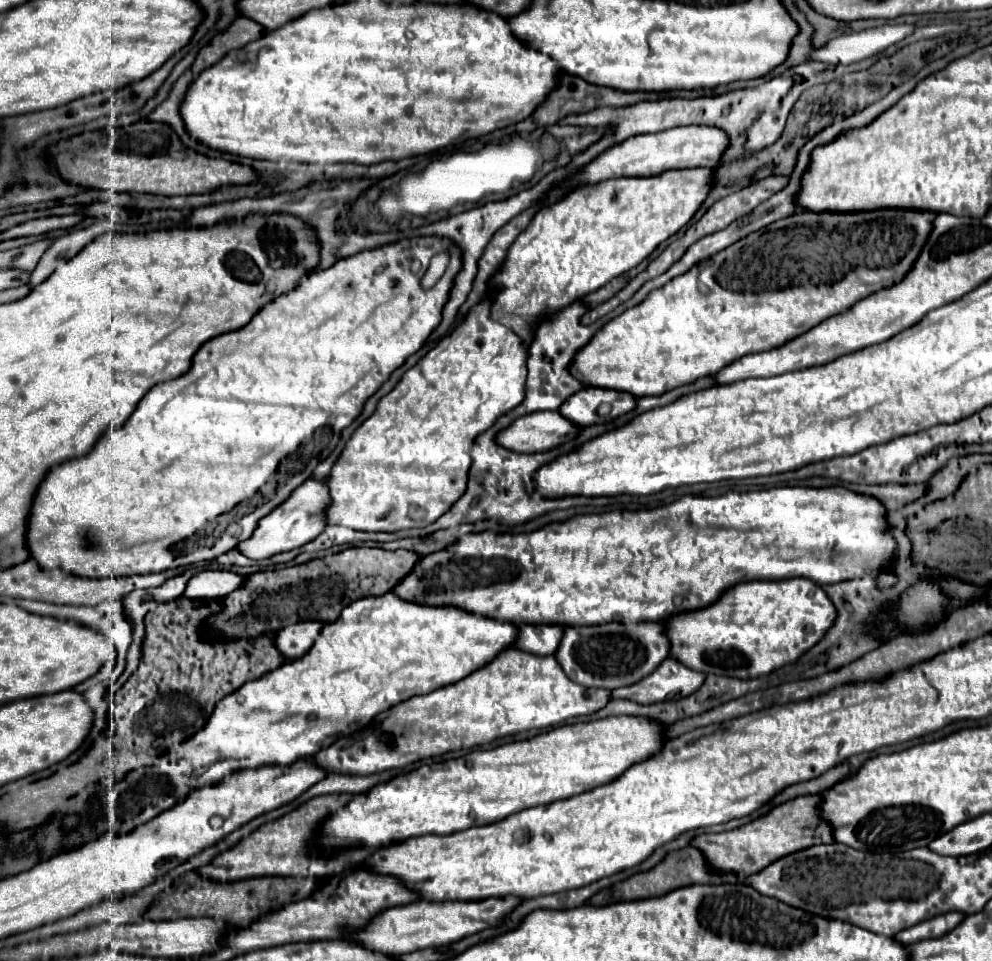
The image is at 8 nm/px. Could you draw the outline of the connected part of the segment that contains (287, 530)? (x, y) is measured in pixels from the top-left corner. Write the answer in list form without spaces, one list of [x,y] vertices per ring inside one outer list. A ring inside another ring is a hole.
[[[305,480],[293,494],[277,506],[273,512],[269,512],[261,522],[257,524],[257,530],[251,534],[251,538],[237,544],[237,550],[245,554],[251,560],[265,560],[279,552],[289,552],[293,548],[299,548],[307,542],[311,542],[315,536],[319,536],[325,530],[325,518],[323,518],[323,506],[329,504],[329,494],[325,482],[317,480]]]

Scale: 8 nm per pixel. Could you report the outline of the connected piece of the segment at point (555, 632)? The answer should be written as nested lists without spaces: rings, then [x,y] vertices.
[[[520,624],[517,627],[517,642],[515,642],[517,648],[537,656],[547,656],[559,648],[565,625]]]

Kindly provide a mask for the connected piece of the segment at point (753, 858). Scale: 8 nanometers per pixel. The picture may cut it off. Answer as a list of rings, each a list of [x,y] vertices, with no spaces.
[[[809,794],[809,796],[799,796],[793,798],[785,804],[775,806],[761,818],[731,830],[731,832],[721,832],[721,834],[703,834],[697,838],[697,848],[701,850],[703,858],[709,862],[709,866],[717,872],[723,874],[743,874],[751,876],[783,854],[797,852],[799,848],[809,848],[815,844],[831,844],[831,826],[825,824],[817,814],[817,804],[819,804],[819,794]]]

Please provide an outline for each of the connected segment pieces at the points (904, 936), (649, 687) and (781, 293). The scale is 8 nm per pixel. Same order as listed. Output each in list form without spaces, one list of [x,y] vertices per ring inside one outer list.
[[[947,912],[947,914],[939,914],[935,918],[929,918],[925,922],[919,922],[907,930],[901,930],[899,934],[893,936],[893,940],[897,940],[899,944],[913,944],[925,938],[937,938],[949,930],[953,930],[953,926],[957,926],[961,920],[965,918],[965,914],[961,912]]]
[[[669,656],[653,674],[649,674],[641,682],[613,690],[613,698],[633,698],[641,704],[681,700],[697,692],[697,688],[701,688],[703,682],[705,674],[691,670]]]
[[[877,210],[877,212],[861,212],[861,218],[845,218],[845,232],[843,234],[819,234],[821,228],[817,226],[815,220],[815,212],[795,212],[789,218],[783,218],[779,222],[769,224],[763,230],[757,230],[753,234],[749,234],[747,238],[735,242],[733,246],[729,246],[725,252],[717,252],[715,256],[699,262],[697,266],[693,266],[689,272],[685,272],[683,276],[673,278],[669,284],[665,284],[663,288],[653,290],[641,304],[637,304],[635,308],[625,310],[623,314],[619,314],[617,318],[609,320],[589,342],[587,346],[579,348],[573,356],[573,362],[569,366],[569,372],[585,386],[585,388],[607,388],[607,390],[617,390],[617,392],[629,392],[635,398],[643,398],[643,396],[659,396],[665,394],[667,390],[679,388],[683,384],[691,384],[697,378],[703,376],[711,376],[715,372],[719,372],[721,368],[725,368],[727,364],[731,364],[733,360],[745,356],[745,354],[755,354],[755,352],[765,352],[771,348],[777,348],[789,340],[793,340],[795,336],[807,332],[809,328],[817,326],[819,322],[823,322],[829,316],[835,316],[843,310],[849,310],[855,302],[859,302],[861,298],[889,288],[893,284],[897,284],[913,266],[913,262],[919,256],[919,250],[923,246],[923,240],[929,236],[925,232],[931,230],[933,212],[917,212],[917,210]]]

